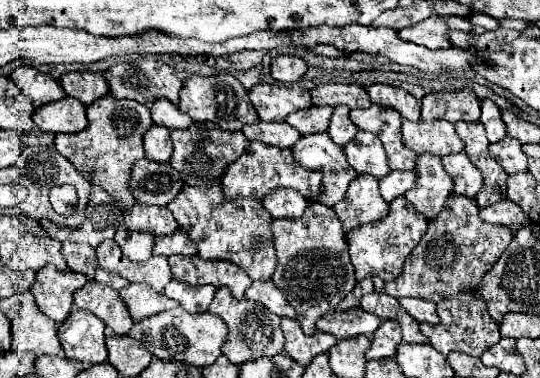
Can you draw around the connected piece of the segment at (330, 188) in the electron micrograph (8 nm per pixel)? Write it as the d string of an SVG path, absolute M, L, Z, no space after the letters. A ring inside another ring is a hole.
M327 132L301 136L291 150L295 160L303 168L323 172L323 184L317 202L325 206L335 206L339 200L343 200L349 184L357 178L357 172L349 168L343 148L333 144Z

